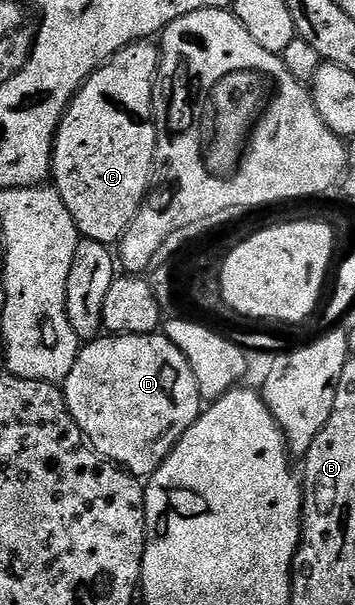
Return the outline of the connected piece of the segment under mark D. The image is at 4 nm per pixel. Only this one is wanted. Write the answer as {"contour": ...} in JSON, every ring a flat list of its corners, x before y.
{"contour":[[165,334,111,335,86,342,63,384,65,403,90,447,134,477,152,477,200,417,203,402,187,357]]}

